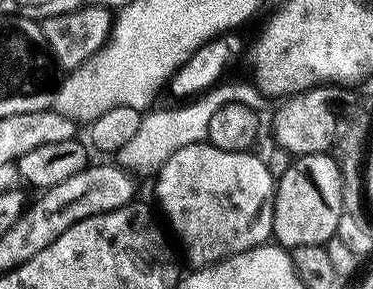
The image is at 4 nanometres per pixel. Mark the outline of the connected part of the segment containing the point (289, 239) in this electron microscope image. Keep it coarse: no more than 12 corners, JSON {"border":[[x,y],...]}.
{"border":[[330,154],[301,155],[275,185],[273,239],[325,245],[343,215]]}

